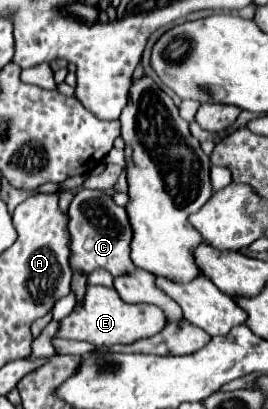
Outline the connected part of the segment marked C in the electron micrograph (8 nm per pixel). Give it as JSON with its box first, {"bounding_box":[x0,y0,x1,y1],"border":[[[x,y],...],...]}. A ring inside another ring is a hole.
{"bounding_box":[69,188,135,276],"border":[[[81,188],[71,206],[69,206],[69,232],[71,232],[71,270],[83,270],[85,274],[103,268],[111,272],[111,276],[125,276],[125,272],[133,272],[135,264],[131,262],[129,248],[133,240],[133,228],[129,224],[127,210],[117,206],[115,200],[105,194],[105,190],[89,190]]]}

